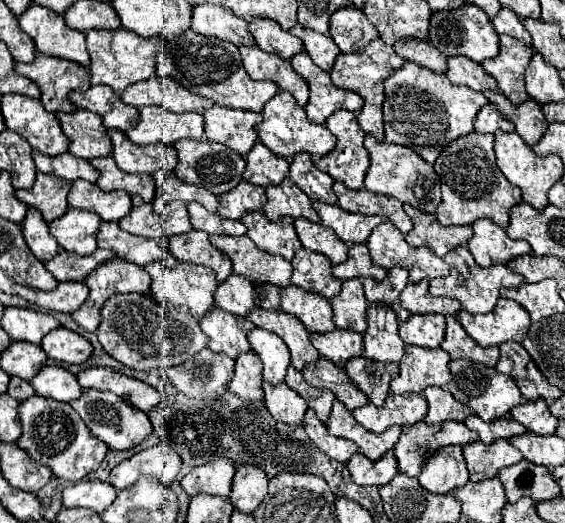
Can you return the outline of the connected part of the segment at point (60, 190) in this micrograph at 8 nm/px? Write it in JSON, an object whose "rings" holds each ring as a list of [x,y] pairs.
{"rings":[[[38,172],[32,190],[16,190],[16,198],[28,206],[38,208],[44,220],[52,222],[60,218],[62,214],[66,214],[68,210],[66,196],[68,196],[70,186],[72,186],[70,182],[56,178],[54,174]]]}

